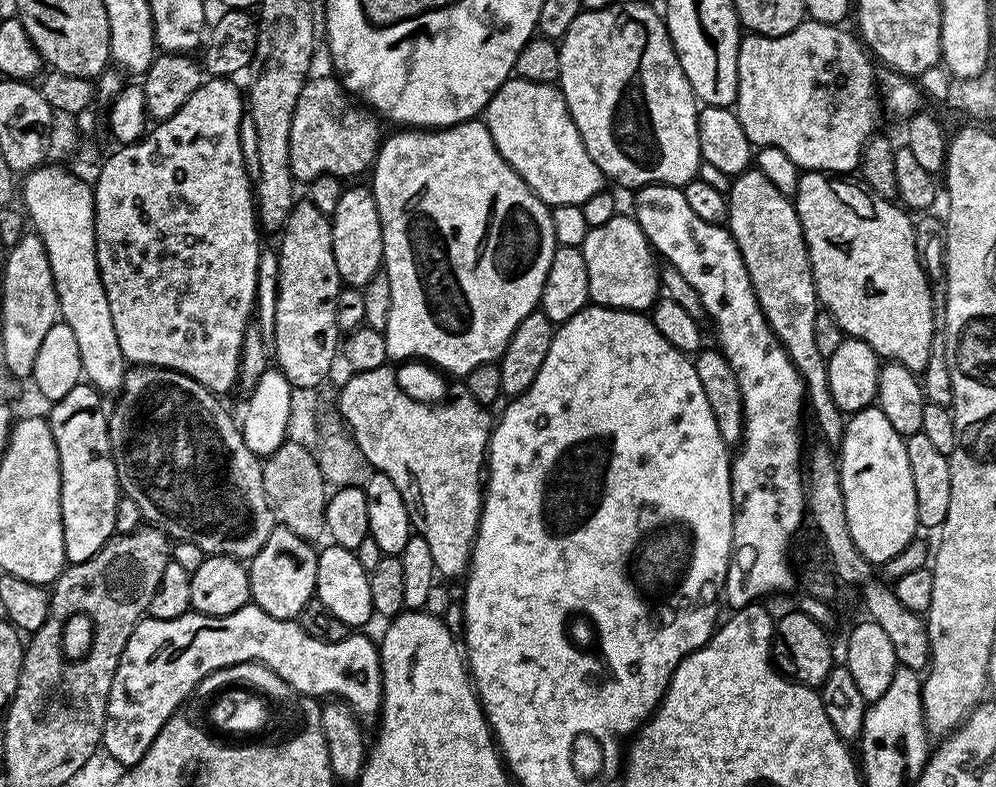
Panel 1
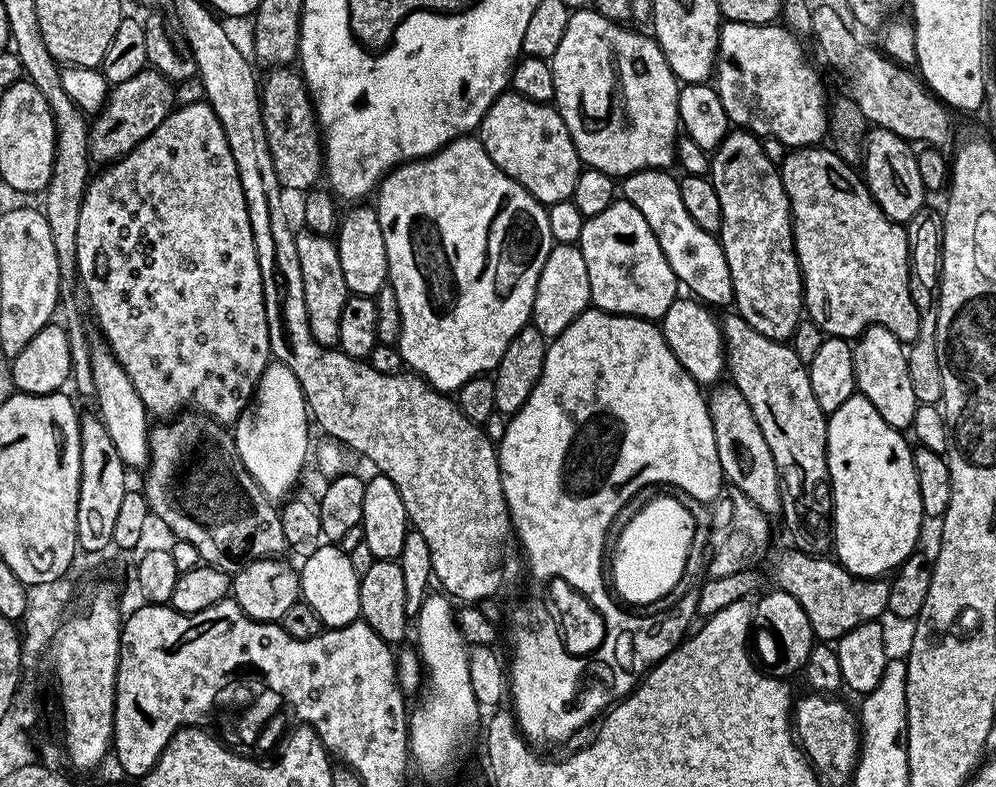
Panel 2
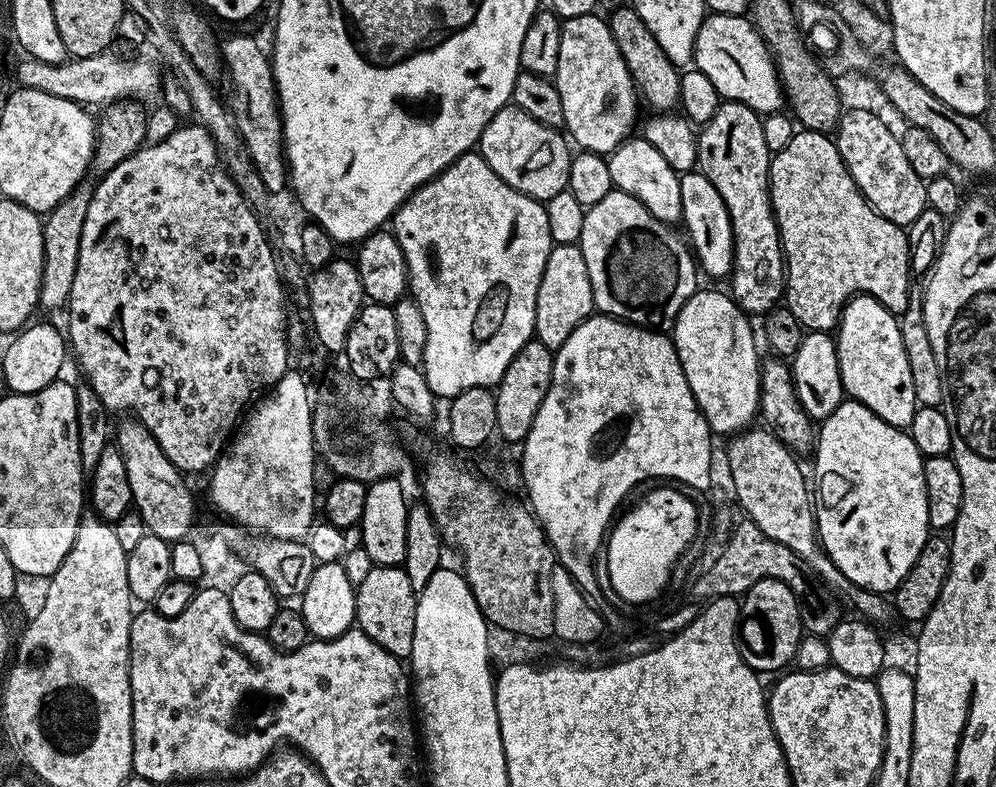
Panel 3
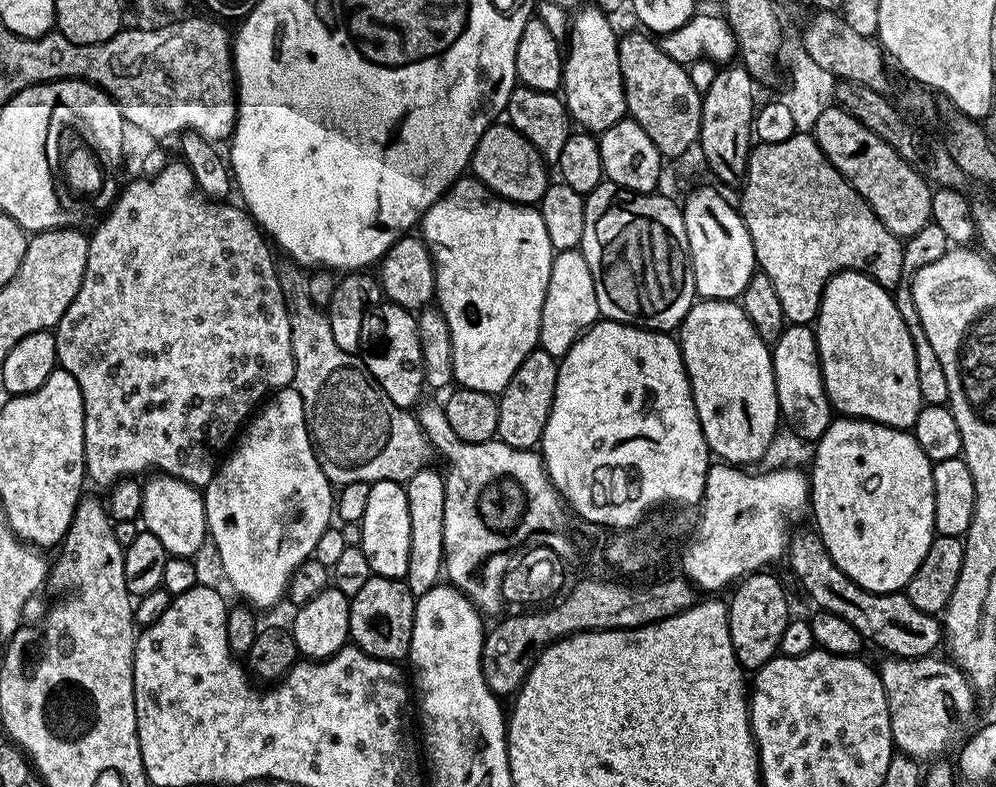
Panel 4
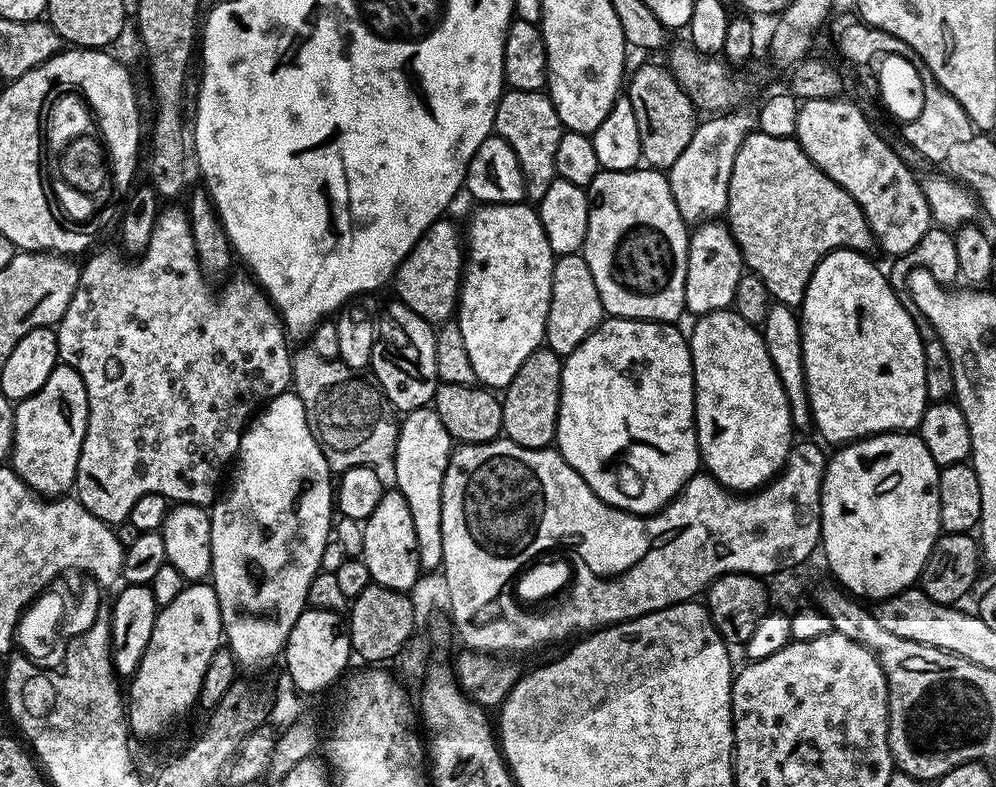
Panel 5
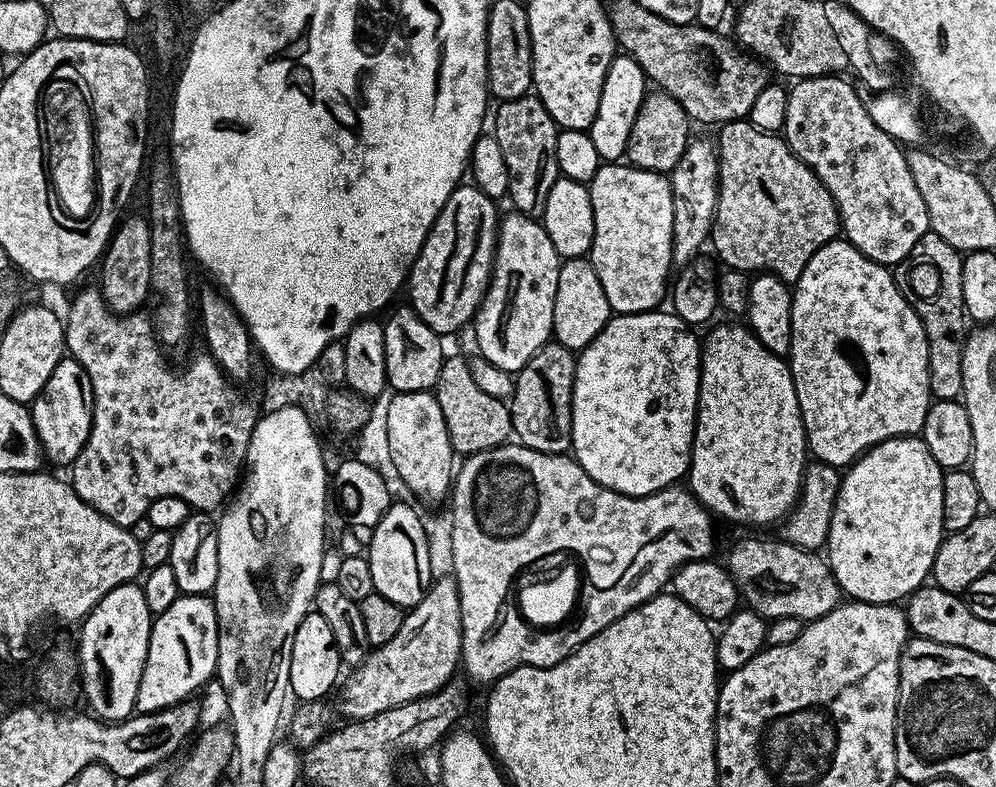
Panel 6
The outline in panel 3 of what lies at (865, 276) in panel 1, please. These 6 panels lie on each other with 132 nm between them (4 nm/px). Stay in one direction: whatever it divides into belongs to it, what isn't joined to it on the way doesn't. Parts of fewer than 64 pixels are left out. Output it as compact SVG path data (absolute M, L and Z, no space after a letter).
M797 131L790 146L771 157L769 186L773 214L780 231L784 252L783 303L810 332L831 333L839 325L844 305L854 294L873 296L886 310L903 314L908 305L910 287L910 251L908 234L901 225L887 220L872 209L872 205L854 182L835 139L827 132Z

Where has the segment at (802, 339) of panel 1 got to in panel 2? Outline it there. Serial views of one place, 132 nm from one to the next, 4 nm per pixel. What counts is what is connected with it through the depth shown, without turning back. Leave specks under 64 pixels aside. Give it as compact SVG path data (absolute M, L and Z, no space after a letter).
M744 129L729 131L727 138L725 138L719 147L713 151L711 156L713 156L712 166L710 170L708 170L708 176L715 188L715 193L718 194L718 200L722 207L722 222L720 223L718 239L723 246L723 252L726 254L727 265L730 267L735 311L741 315L756 332L760 332L760 334L774 341L789 341L794 330L796 330L797 326L800 324L804 314L804 291L800 263L797 260L796 246L793 242L792 211L789 210L789 196L785 192L785 186L781 180L779 167L766 156L766 152L764 152L762 146L762 140L750 132L745 132Z

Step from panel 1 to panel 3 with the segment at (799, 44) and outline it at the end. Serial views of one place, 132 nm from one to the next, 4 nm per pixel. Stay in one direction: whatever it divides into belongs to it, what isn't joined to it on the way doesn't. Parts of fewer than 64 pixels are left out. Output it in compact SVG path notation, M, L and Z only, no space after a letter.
M705 15L692 56L696 60L695 71L706 74L706 78L714 82L714 90L718 90L721 101L744 103L759 114L771 114L785 107L784 90L780 86L776 63L747 15Z

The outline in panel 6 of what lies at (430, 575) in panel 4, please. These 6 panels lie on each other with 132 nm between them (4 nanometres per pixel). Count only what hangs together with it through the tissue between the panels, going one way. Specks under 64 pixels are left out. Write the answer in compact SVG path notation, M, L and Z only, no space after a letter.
M431 391L427 392L397 392L387 401L389 406L389 413L386 414L387 417L387 433L389 434L389 458L391 458L394 466L402 481L408 487L409 493L412 496L421 496L424 500L440 500L449 495L452 482L454 479L454 463L452 464L452 459L454 459L454 453L452 447L450 446L450 434L446 434L446 418L442 418L442 406L438 406L435 395Z

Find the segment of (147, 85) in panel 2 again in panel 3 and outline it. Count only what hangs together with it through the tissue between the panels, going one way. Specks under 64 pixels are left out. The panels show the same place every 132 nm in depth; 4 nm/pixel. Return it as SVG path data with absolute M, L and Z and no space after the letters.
M116 100L107 105L98 116L96 125L96 152L88 167L86 178L58 206L43 217L44 222L44 269L40 287L40 308L60 308L67 305L70 286L74 286L74 274L78 274L78 250L82 246L82 226L86 223L86 210L90 210L92 189L118 162L133 156L145 143L149 113L143 103L134 100Z

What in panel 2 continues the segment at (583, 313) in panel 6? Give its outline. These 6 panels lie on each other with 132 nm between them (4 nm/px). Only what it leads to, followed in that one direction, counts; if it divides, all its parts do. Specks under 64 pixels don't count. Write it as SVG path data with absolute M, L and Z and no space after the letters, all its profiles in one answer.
M553 243L546 258L546 266L542 266L542 274L538 274L530 317L531 327L537 328L546 338L558 337L562 330L566 330L566 326L589 311L591 304L590 274L586 271L586 258L582 258L582 250L574 244Z

